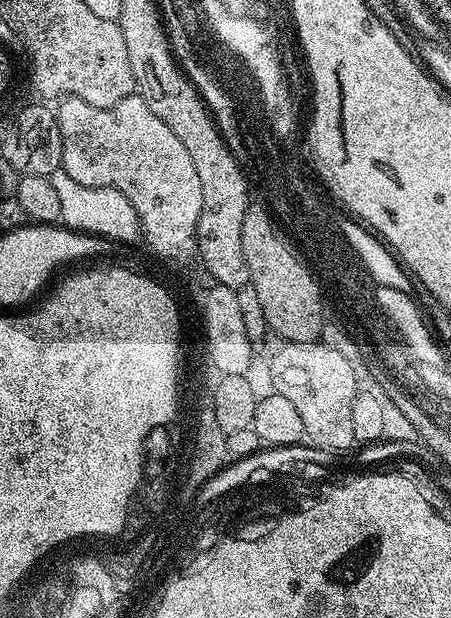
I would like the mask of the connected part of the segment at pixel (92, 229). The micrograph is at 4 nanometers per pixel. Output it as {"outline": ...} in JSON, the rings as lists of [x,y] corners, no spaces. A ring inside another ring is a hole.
{"outline":[[[62,167],[52,173],[51,182],[57,190],[57,200],[61,202],[61,221],[66,228],[77,233],[94,233],[96,237],[105,237],[112,243],[118,241],[140,240],[139,216],[129,199],[121,191],[110,185],[82,185],[77,179],[69,179]]]}

